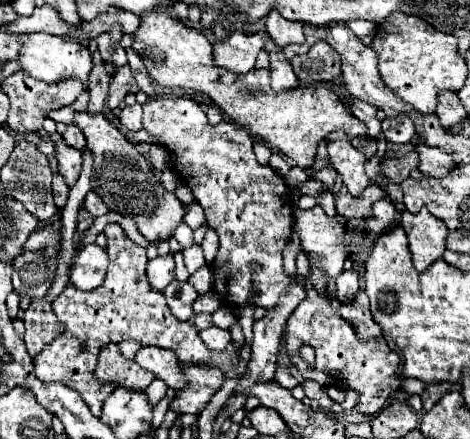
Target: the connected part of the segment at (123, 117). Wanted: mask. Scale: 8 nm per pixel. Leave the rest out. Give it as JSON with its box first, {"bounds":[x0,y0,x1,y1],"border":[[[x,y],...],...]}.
{"bounds":[120,105,142,131],"border":[[[126,105],[120,113],[120,123],[130,131],[142,129],[142,105]]]}

